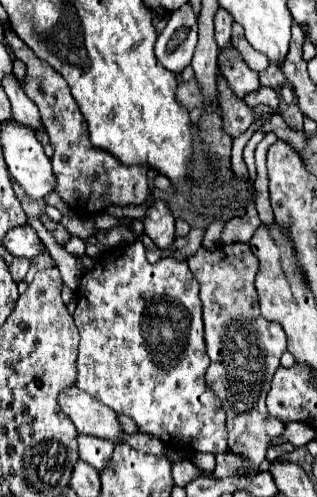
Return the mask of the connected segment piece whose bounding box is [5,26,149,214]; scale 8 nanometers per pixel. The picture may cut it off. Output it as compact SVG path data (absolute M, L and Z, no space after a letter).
M5 26L5 42L9 44L13 56L27 66L23 90L37 104L43 126L49 134L49 144L55 150L51 162L53 162L53 174L57 174L55 192L61 196L61 200L69 204L69 208L79 212L89 212L89 214L105 210L111 204L117 204L117 206L143 204L145 198L149 196L149 184L147 184L149 168L125 166L107 150L95 148L89 140L87 122L83 114L79 112L79 106L75 104L67 82L47 62L39 60L35 52L11 32L9 26Z

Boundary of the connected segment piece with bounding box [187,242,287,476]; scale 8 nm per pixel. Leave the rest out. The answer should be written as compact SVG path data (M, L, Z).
M217 244L215 250L199 248L187 264L201 284L205 346L211 358L205 380L227 412L229 450L247 458L253 468L249 476L255 476L271 440L285 430L285 424L269 416L265 406L279 358L287 350L285 332L277 322L265 320L259 312L259 296L255 290L259 260L253 256L249 244Z

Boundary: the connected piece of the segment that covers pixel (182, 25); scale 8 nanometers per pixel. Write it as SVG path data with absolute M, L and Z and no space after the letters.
M185 4L171 14L167 26L159 32L155 42L155 58L163 68L181 74L191 64L197 44L197 16L191 6Z

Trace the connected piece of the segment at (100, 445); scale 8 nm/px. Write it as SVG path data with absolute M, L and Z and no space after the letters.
M77 434L77 444L79 444L79 458L89 462L97 470L105 468L105 464L113 454L113 444L109 444L109 440L101 440L95 436Z

